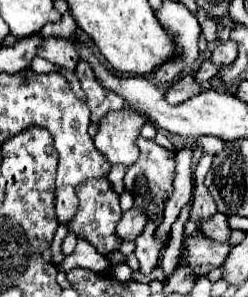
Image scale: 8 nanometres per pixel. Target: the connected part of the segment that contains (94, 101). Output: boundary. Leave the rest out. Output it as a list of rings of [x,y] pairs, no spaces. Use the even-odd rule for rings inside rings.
[[[79,61],[79,65],[75,67],[75,73],[79,77],[81,89],[87,95],[87,105],[91,109],[91,123],[99,123],[107,115],[107,111],[111,111],[111,109],[125,107],[125,99],[121,99],[121,95],[117,95],[97,83],[97,77],[95,77],[89,63]]]

